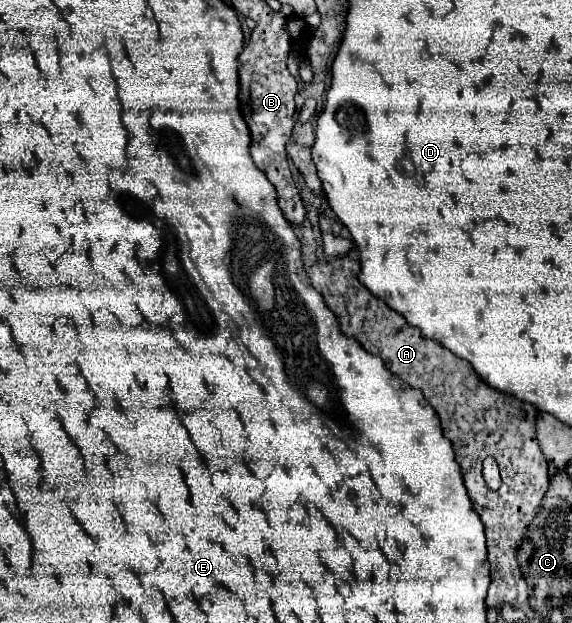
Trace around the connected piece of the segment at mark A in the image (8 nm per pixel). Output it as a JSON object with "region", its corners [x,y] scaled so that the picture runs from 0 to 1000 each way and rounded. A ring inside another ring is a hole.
{"region":[[[591,413],[577,422],[549,422],[538,432],[545,461],[566,477],[577,499],[591,509],[598,535],[626,544],[643,567],[668,573],[675,592],[696,602],[710,618],[738,624],[748,647],[762,657],[776,698],[794,714],[818,795],[850,846],[860,926],[850,971],[909,971],[923,961],[923,939],[906,907],[906,878],[913,875],[927,836],[941,827],[941,817],[948,817],[948,801],[962,778],[962,753],[934,701],[941,657],[853,621],[829,599],[818,579],[797,573],[762,547],[741,544],[734,531],[717,525],[699,502],[685,499],[668,480],[654,477],[626,451],[626,438],[629,422],[615,413]],[[850,734],[864,734],[874,746],[878,782],[871,788],[860,788],[850,778],[839,746],[811,750],[811,743],[843,743]]]}

